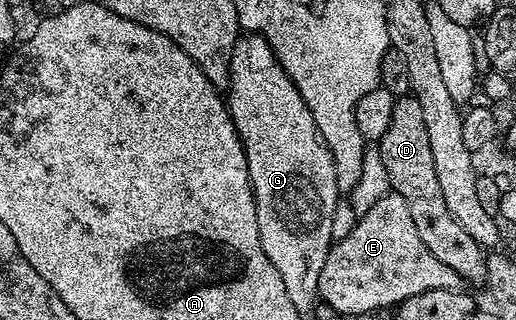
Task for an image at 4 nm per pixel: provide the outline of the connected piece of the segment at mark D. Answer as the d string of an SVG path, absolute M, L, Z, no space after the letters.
M397 97L394 113L390 116L390 128L386 128L378 145L382 164L386 164L386 176L390 176L392 190L402 196L402 200L406 200L406 208L410 208L414 228L418 228L422 244L426 244L430 253L437 260L442 260L446 268L454 268L461 283L469 287L483 287L486 283L488 254L476 243L474 236L470 236L470 232L466 232L466 228L462 228L462 224L458 224L454 216L450 216L450 208L446 208L442 187L439 186L438 176L434 173L434 159L430 153L430 139L422 117L422 107L418 105L416 98Z

